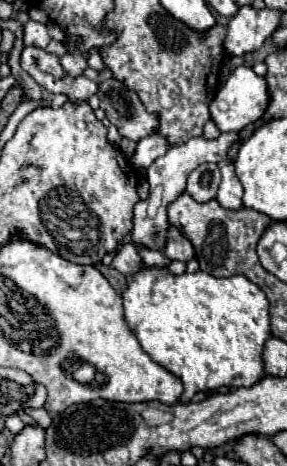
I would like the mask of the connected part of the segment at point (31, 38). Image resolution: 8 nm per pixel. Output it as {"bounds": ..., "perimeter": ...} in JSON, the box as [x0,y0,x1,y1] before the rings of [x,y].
{"bounds":[24,20,50,48],"perimeter":[[[28,20],[24,24],[24,46],[38,46],[38,48],[46,48],[50,42],[48,30],[44,24]]]}

